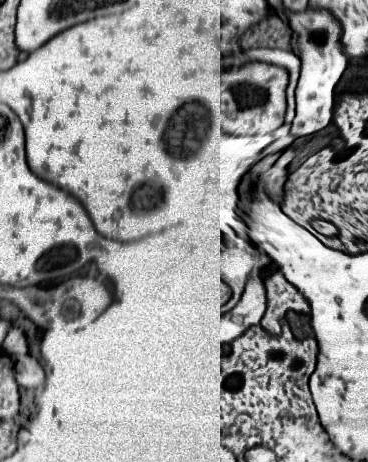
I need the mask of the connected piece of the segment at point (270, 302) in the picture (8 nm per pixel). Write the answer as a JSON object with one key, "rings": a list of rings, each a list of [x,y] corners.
{"rings":[[[267,294],[267,308],[265,308],[265,316],[261,318],[261,328],[265,328],[265,332],[269,332],[271,336],[279,336],[281,326],[279,320],[285,318],[285,314],[293,310],[293,312],[309,312],[307,302],[301,298],[301,294]]]}

